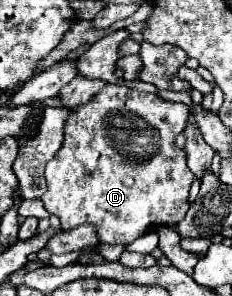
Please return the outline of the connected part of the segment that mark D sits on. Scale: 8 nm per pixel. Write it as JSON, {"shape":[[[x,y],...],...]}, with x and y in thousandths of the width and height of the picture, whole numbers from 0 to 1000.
{"shape":[[[466,284],[440,311],[414,318],[414,331],[397,331],[379,351],[328,358],[310,372],[310,392],[293,399],[293,419],[276,426],[276,486],[259,500],[259,514],[198,554],[198,615],[207,615],[207,649],[181,662],[181,682],[198,696],[207,716],[241,723],[259,736],[259,770],[267,777],[310,777],[328,764],[353,757],[397,757],[414,770],[414,791],[431,804],[431,818],[448,824],[569,824],[586,804],[621,797],[647,770],[681,770],[681,764],[741,764],[759,750],[776,750],[776,736],[810,716],[810,662],[819,662],[819,622],[836,608],[836,588],[819,581],[819,568],[802,561],[793,541],[793,507],[776,507],[759,493],[759,466],[784,453],[793,426],[810,412],[810,358],[802,351],[750,351],[750,345],[716,345],[698,338],[681,318],[629,318],[603,311],[586,297],[560,297],[543,284]]]}

